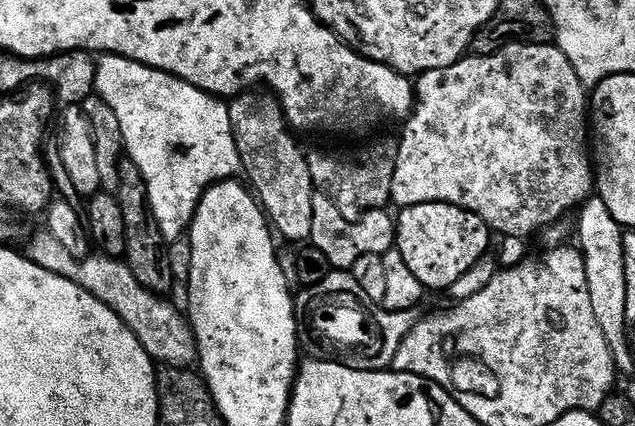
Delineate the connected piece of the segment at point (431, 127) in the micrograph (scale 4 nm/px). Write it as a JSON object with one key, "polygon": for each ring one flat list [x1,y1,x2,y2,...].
{"polygon":[[508,43,503,47,497,48,495,51,488,54,487,57,477,57,475,55,465,55,460,58,458,63,454,63,450,67,445,69,439,69,438,71,426,71,419,74,415,78,414,88,416,91,416,103,412,111,411,117,407,118,406,124,403,126,404,134,400,137,400,150,394,153,396,158,396,166,394,167,394,179,392,180,392,200,393,206,400,209,409,209,415,205,421,205,422,203,446,203,447,205,453,205,454,207,462,207,466,211,470,211,474,215,478,215,478,219,482,219,492,230,493,234,500,235,505,233,508,237,528,237,531,233,539,234,541,231,548,228,549,225,555,225,565,220,564,216,568,212,579,210,580,206,593,196,594,193,594,158,590,152,590,93,589,90,582,83,582,79,578,79,578,71,574,71,574,67,570,67,570,59,566,59,566,55,563,51,557,47,554,43,545,43,542,45,530,45,527,43]]}

